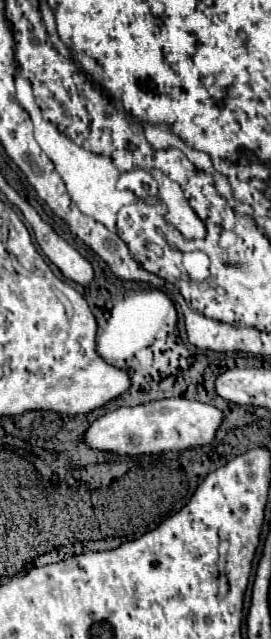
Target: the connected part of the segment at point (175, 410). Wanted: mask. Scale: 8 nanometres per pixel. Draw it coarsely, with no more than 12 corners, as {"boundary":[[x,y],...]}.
{"boundary":[[184,398],[124,406],[82,442],[116,456],[210,444],[224,422]]}

